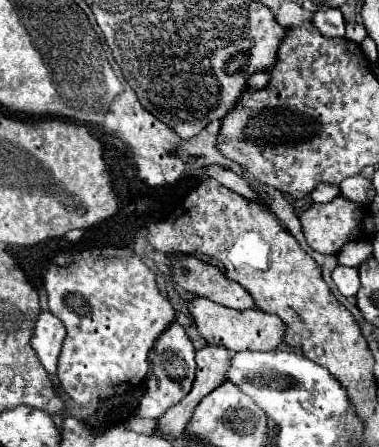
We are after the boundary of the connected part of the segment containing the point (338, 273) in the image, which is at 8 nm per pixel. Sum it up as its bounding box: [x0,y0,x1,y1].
[332,266,360,298]

